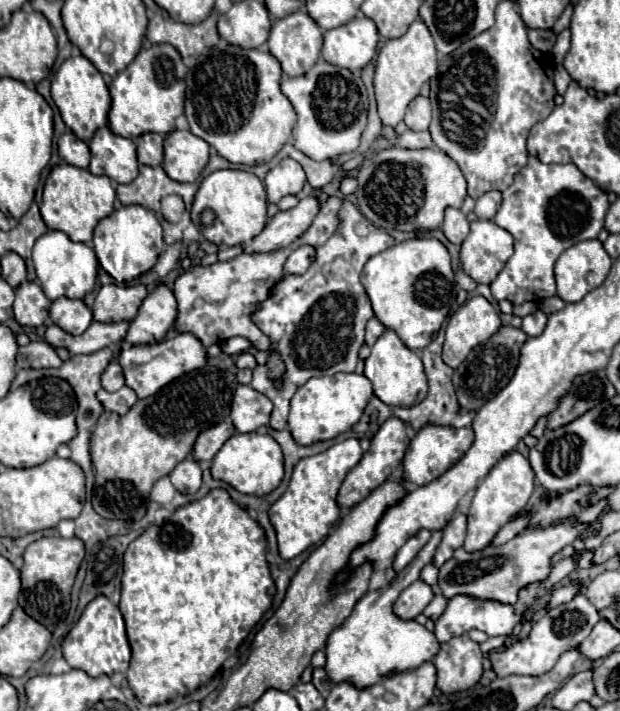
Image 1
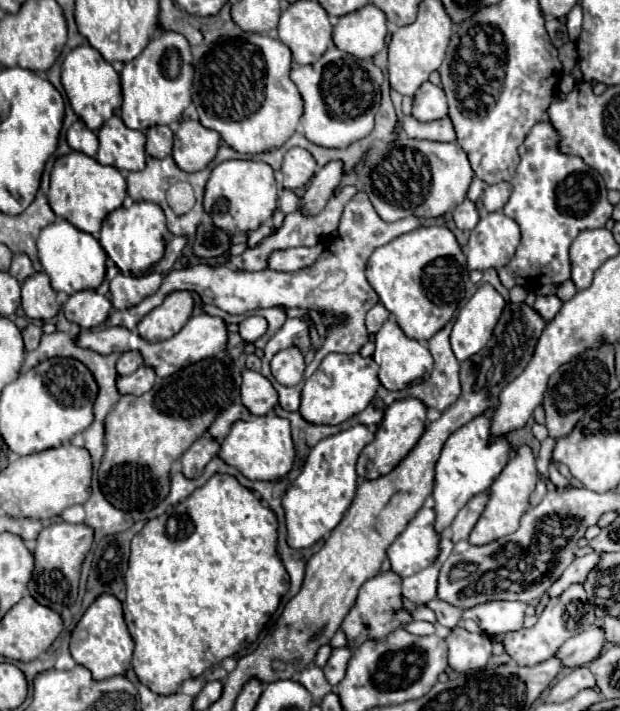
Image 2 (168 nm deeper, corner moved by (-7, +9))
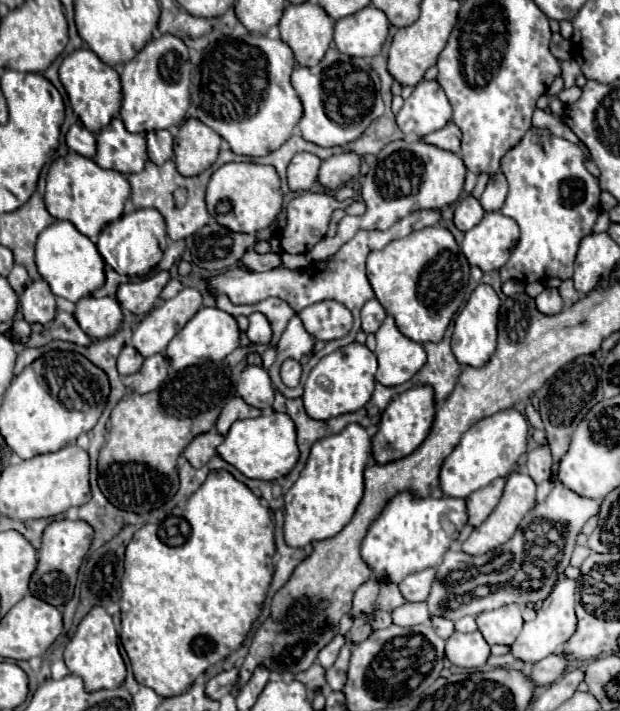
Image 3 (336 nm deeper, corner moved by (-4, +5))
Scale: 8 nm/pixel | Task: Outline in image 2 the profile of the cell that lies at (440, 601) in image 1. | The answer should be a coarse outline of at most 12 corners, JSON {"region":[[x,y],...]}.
{"region":[[433,599],[427,605],[435,611],[437,621],[455,629],[463,619],[463,611]]}

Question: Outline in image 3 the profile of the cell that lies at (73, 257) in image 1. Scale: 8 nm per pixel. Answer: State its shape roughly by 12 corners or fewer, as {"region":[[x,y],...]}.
{"region":[[72,223],[38,235],[36,267],[76,303],[104,285],[104,259]]}

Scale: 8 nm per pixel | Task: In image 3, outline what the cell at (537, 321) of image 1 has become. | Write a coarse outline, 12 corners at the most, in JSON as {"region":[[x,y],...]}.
{"region":[[544,289],[536,297],[536,307],[544,315],[564,309],[558,289]]}

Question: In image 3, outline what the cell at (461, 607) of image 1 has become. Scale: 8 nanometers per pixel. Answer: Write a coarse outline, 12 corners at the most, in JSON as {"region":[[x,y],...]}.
{"region":[[518,605],[476,617],[488,645],[512,645],[522,631]]}

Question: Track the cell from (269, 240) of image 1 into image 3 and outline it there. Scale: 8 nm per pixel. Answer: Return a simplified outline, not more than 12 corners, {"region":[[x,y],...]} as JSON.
{"region":[[356,153],[322,161],[318,181],[336,191],[360,171]]}

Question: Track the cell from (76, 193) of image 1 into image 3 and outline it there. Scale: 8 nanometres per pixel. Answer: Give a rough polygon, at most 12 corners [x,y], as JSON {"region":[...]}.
{"region":[[74,151],[56,159],[44,203],[92,241],[130,185]]}

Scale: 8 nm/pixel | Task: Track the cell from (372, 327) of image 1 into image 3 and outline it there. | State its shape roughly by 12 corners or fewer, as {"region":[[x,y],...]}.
{"region":[[370,299],[362,307],[362,331],[376,333],[386,313]]}

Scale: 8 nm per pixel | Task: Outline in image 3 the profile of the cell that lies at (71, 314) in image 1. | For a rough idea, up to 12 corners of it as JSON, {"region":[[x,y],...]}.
{"region":[[82,297],[74,319],[86,335],[106,339],[120,327],[114,297]]}

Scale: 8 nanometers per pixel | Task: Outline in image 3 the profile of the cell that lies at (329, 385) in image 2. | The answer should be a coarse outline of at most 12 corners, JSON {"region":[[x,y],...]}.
{"region":[[350,343],[322,357],[304,383],[312,419],[362,409],[376,357]]}

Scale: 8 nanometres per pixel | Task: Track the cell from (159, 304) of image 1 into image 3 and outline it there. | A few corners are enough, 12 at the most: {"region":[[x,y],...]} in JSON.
{"region":[[196,289],[158,305],[132,335],[142,357],[162,353],[202,307]]}

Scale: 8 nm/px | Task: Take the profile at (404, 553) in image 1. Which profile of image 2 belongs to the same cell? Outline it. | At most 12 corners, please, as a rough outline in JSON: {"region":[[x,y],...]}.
{"region":[[421,507],[387,547],[405,579],[439,555],[435,511]]}

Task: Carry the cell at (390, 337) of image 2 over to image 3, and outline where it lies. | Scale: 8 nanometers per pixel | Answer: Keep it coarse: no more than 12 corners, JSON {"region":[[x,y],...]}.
{"region":[[388,315],[376,333],[376,381],[396,387],[426,363]]}

